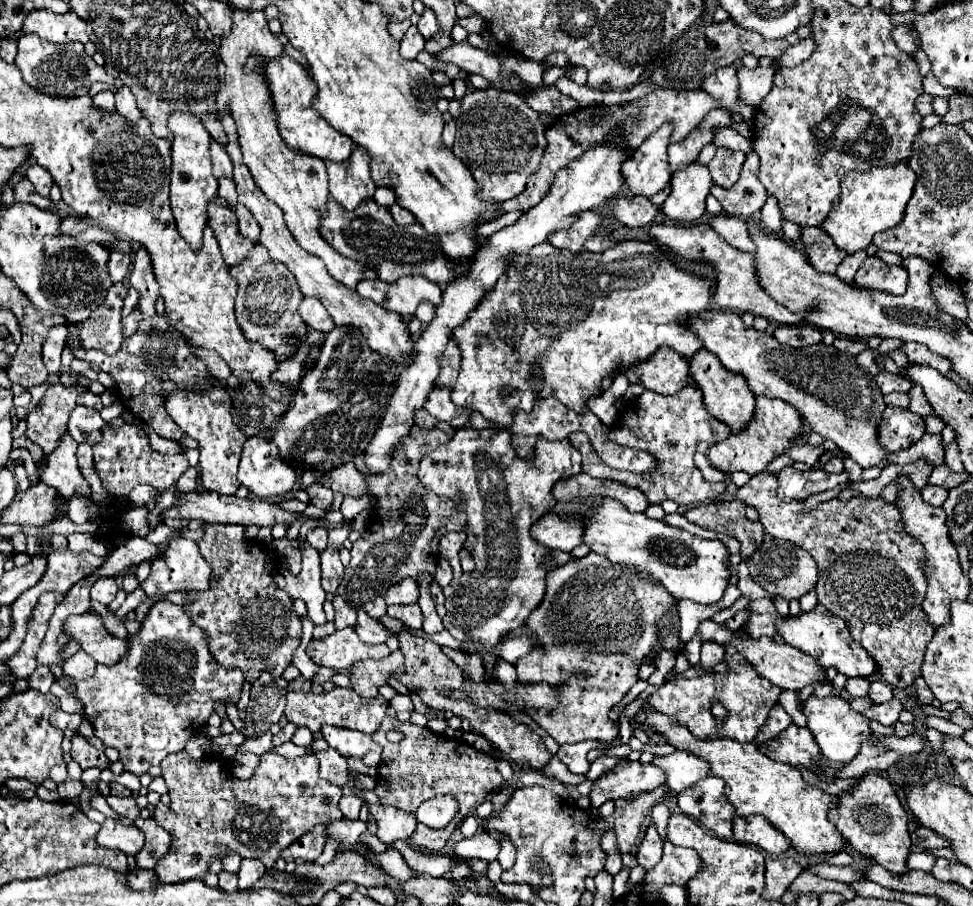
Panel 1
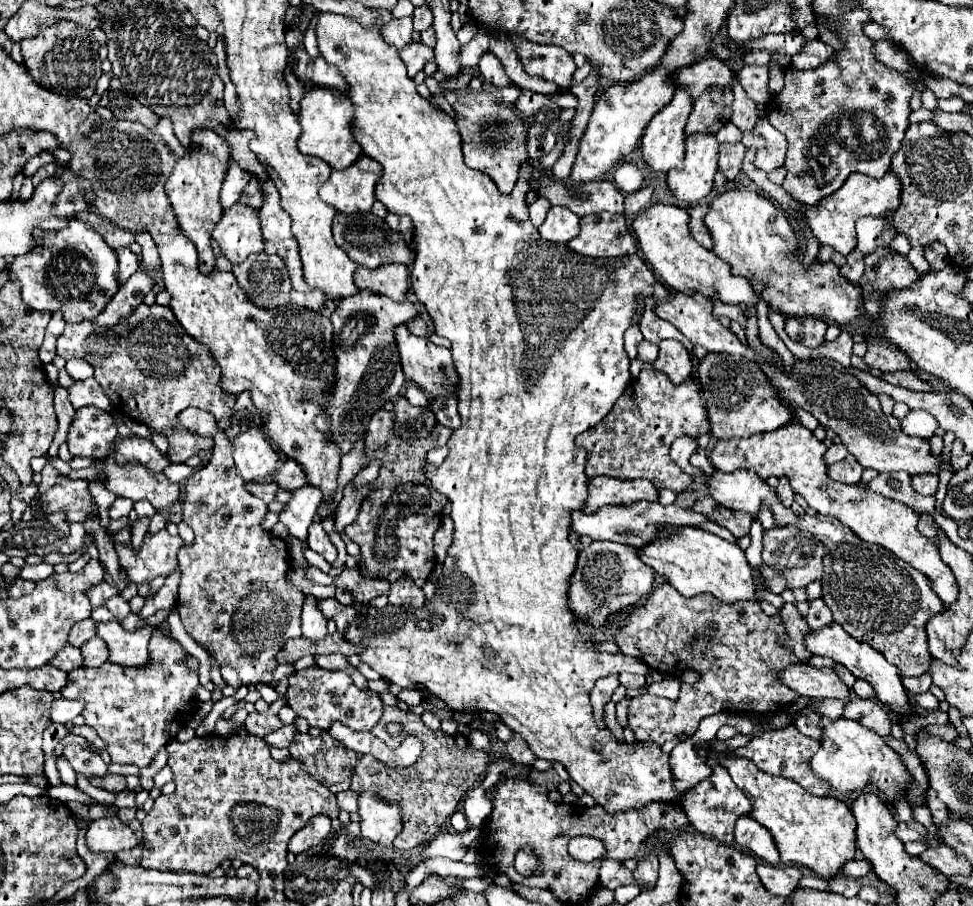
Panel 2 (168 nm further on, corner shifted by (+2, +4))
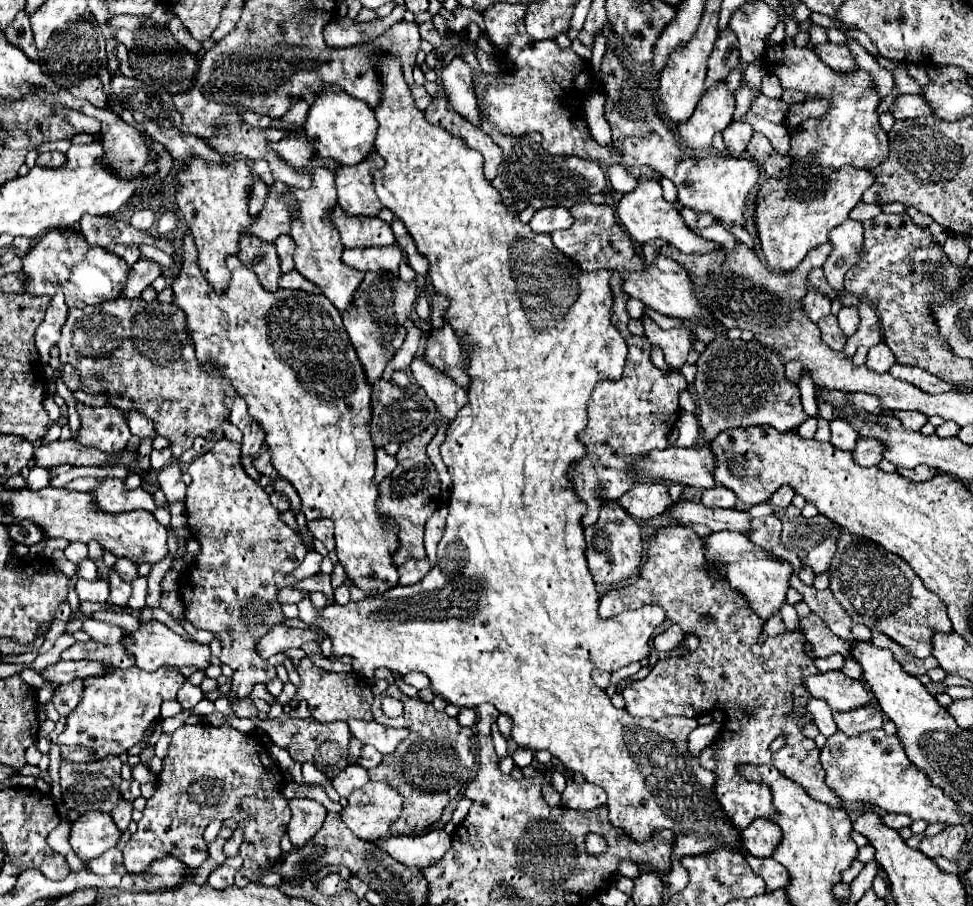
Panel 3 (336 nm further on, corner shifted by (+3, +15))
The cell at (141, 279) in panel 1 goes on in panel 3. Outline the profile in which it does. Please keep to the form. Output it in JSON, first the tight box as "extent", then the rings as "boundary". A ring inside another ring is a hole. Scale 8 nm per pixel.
{"extent":[129,210,155,230],"boundary":[[[135,210],[133,216],[129,218],[129,224],[137,230],[151,230],[155,226],[155,212],[153,210]]]}

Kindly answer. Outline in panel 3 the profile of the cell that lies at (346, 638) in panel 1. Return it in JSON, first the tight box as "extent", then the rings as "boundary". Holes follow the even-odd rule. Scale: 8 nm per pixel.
{"extent":[255,624,319,660],"boundary":[[[275,624],[265,636],[261,636],[255,644],[257,654],[267,660],[269,656],[285,650],[285,648],[299,648],[301,644],[309,642],[309,640],[317,640],[319,634],[311,632],[309,628],[299,630],[299,628],[291,628],[285,624]]]}

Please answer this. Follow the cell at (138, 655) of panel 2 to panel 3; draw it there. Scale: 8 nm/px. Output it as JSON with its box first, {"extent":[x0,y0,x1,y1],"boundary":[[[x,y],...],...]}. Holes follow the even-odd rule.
{"extent":[127,620,211,672],"boundary":[[[153,620],[153,622],[141,622],[139,630],[129,634],[133,636],[133,644],[127,646],[127,650],[135,656],[135,662],[139,668],[147,670],[147,672],[153,672],[161,666],[175,666],[175,668],[181,668],[181,666],[197,666],[197,670],[207,670],[211,666],[211,652],[209,652],[209,646],[207,644],[199,644],[199,642],[193,642],[193,640],[185,640],[181,638],[179,634],[175,634],[173,630],[169,630],[165,624]]]}

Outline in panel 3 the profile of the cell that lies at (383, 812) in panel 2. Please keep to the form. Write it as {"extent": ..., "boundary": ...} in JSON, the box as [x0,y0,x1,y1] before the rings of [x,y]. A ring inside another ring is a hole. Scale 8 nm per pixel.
{"extent":[339,782,401,840],"boundary":[[[367,782],[363,788],[351,792],[347,796],[347,802],[349,804],[339,812],[341,820],[355,836],[363,840],[379,840],[381,836],[389,836],[389,826],[401,814],[401,794],[393,792],[383,782]]]}

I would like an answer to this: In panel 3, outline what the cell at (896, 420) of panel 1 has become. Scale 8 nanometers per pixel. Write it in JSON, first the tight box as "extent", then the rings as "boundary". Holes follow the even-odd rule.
{"extent":[895,410,927,430],"boundary":[[[903,410],[903,412],[895,412],[895,416],[903,422],[905,428],[909,430],[919,430],[925,422],[927,422],[927,416],[921,414],[921,412],[909,412],[909,410]]]}

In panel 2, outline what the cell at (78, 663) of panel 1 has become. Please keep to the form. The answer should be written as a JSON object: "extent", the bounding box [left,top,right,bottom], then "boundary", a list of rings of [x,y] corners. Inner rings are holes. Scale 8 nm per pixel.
{"extent":[82,637,108,667],"boundary":[[[92,637],[90,641],[86,641],[82,647],[82,659],[84,659],[84,667],[98,667],[104,661],[108,661],[106,655],[106,643],[102,643],[102,639]]]}

